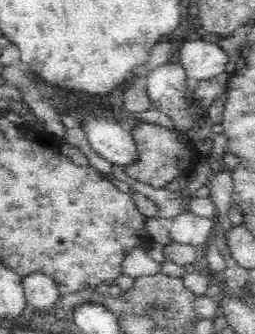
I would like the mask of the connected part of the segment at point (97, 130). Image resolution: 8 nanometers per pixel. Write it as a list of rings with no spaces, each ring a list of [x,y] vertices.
[[[82,115],[80,124],[92,149],[106,161],[120,167],[136,161],[138,148],[133,135],[122,127],[122,123],[106,117]]]

